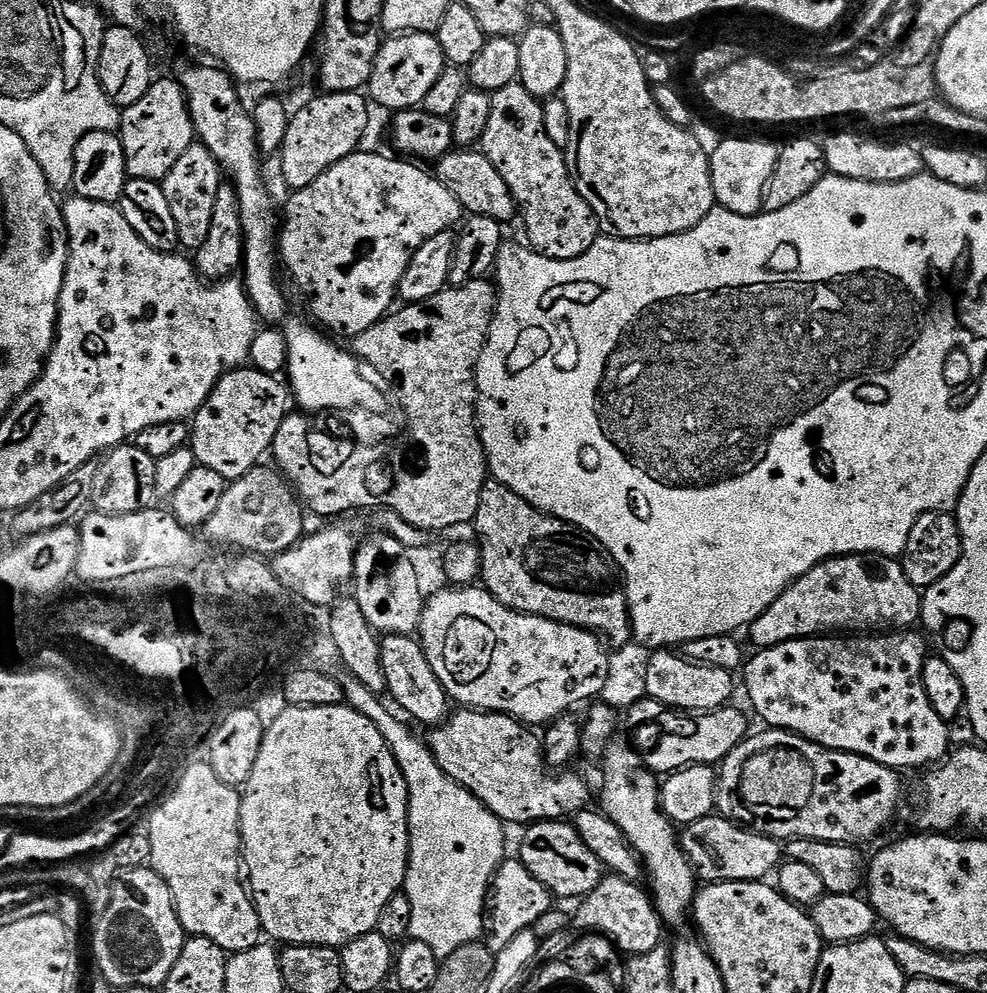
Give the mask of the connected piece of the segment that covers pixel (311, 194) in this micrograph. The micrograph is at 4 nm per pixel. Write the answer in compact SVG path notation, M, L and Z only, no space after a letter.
M364 151L342 158L310 186L295 189L288 200L288 221L283 221L278 236L279 259L312 295L313 314L329 333L341 332L347 338L370 330L370 326L389 315L391 304L397 303L402 274L406 274L412 255L434 234L455 229L462 220L458 198L431 171L423 172L419 163L404 158L391 160Z

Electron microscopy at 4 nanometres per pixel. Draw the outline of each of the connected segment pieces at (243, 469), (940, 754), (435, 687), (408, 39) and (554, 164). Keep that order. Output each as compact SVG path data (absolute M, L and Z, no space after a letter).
M241 366L235 368L233 372L228 372L225 376L220 377L220 380L214 386L214 390L210 394L210 398L206 398L204 405L197 410L194 419L190 424L190 447L196 455L196 463L201 468L206 470L214 470L218 474L222 474L222 478L226 478L229 482L240 480L246 473L251 472L253 468L261 463L263 456L269 455L272 443L274 442L274 434L278 434L278 426L282 426L282 422L289 416L290 408L288 408L288 400L290 404L290 388L283 379L271 376L265 372L260 372L257 368L251 366Z
M914 631L821 634L759 649L757 656L753 660L751 657L742 669L748 700L769 729L792 732L823 748L865 756L897 770L939 765L950 752L949 725L930 706L930 698L926 698L922 670L930 649L924 645L925 637Z
M415 635L384 636L380 642L380 653L382 672L386 674L387 695L392 695L397 706L418 723L427 726L443 724L450 715L450 697L442 682L438 682L438 674L434 674L419 639Z
M405 32L393 35L381 43L372 77L366 85L367 95L373 105L381 104L384 108L392 108L391 110L419 108L445 67L444 51L433 33Z
M517 82L502 86L502 90L492 93L490 123L486 126L482 151L486 158L490 158L490 162L494 162L498 174L502 174L506 181L506 186L510 186L522 220L524 216L524 228L528 231L527 243L538 255L551 260L573 260L586 254L586 250L590 250L590 246L594 246L594 242L600 239L600 220L594 210L590 210L586 198L578 194L576 184L572 181L569 161L564 161L565 149L554 146L550 134L546 134L543 103L532 96L526 86Z

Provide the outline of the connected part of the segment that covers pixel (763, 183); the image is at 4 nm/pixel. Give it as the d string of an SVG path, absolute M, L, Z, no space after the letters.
M724 140L716 149L711 149L712 185L717 205L739 216L759 216L764 207L764 191L768 188L779 157L777 145L767 144L764 140Z

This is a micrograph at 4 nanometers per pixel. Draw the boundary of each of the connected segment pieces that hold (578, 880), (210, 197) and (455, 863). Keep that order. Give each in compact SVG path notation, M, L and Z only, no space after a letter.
M541 820L529 827L524 836L524 841L520 844L518 859L524 863L526 870L542 882L551 890L553 897L576 896L583 898L598 886L602 879L602 865L594 854L590 854L590 849L586 847L586 842L578 838L575 827L571 823L560 820Z
M193 142L186 150L186 154L182 154L178 162L174 162L174 170L166 174L162 183L166 202L170 205L174 223L178 225L180 248L200 248L202 242L206 242L207 236L210 235L210 221L214 219L214 201L218 198L218 190L222 183L220 164L205 144Z
M384 724L382 731L408 787L408 873L404 876L403 895L410 898L411 939L426 942L438 957L454 954L470 943L468 923L472 920L472 864L484 864L487 860L499 862L505 859L505 825L486 807L473 792L467 792L454 778L450 778L438 766L432 749L420 740L404 724Z

